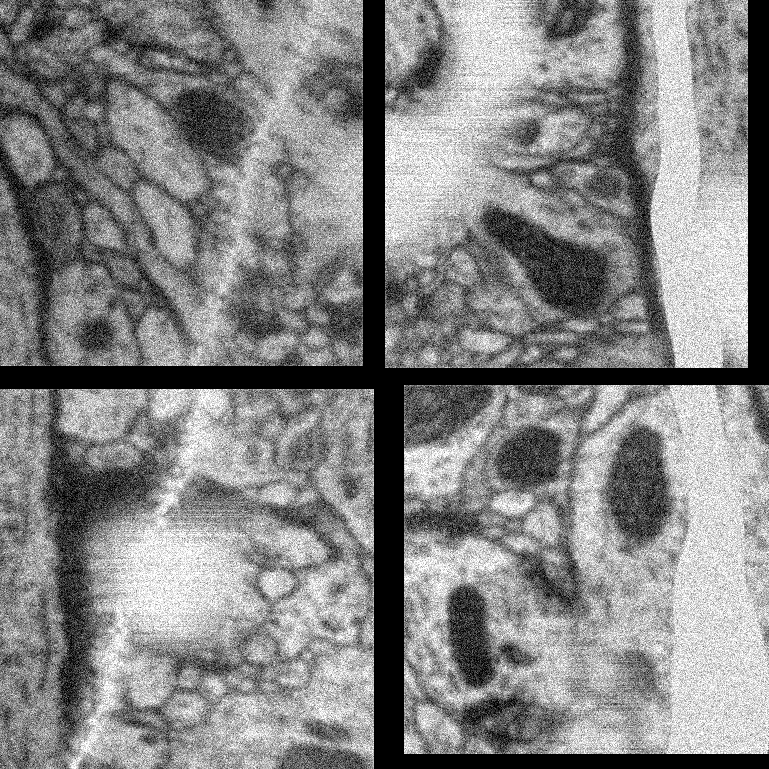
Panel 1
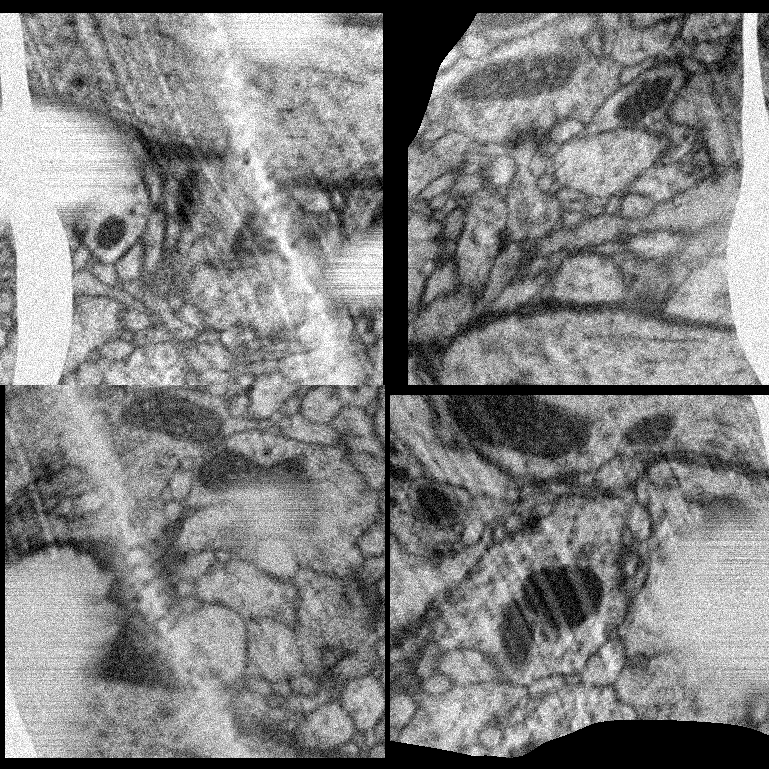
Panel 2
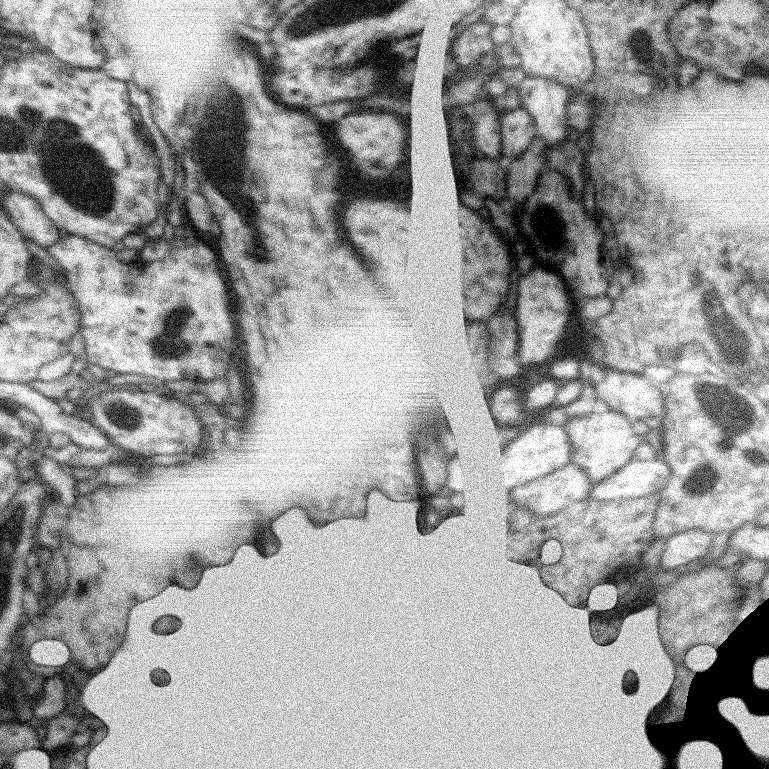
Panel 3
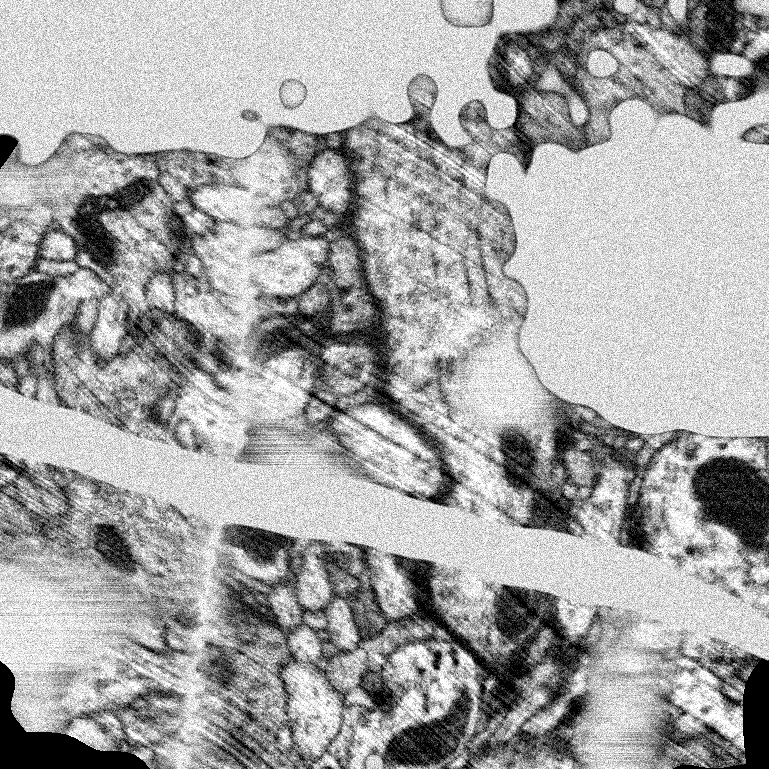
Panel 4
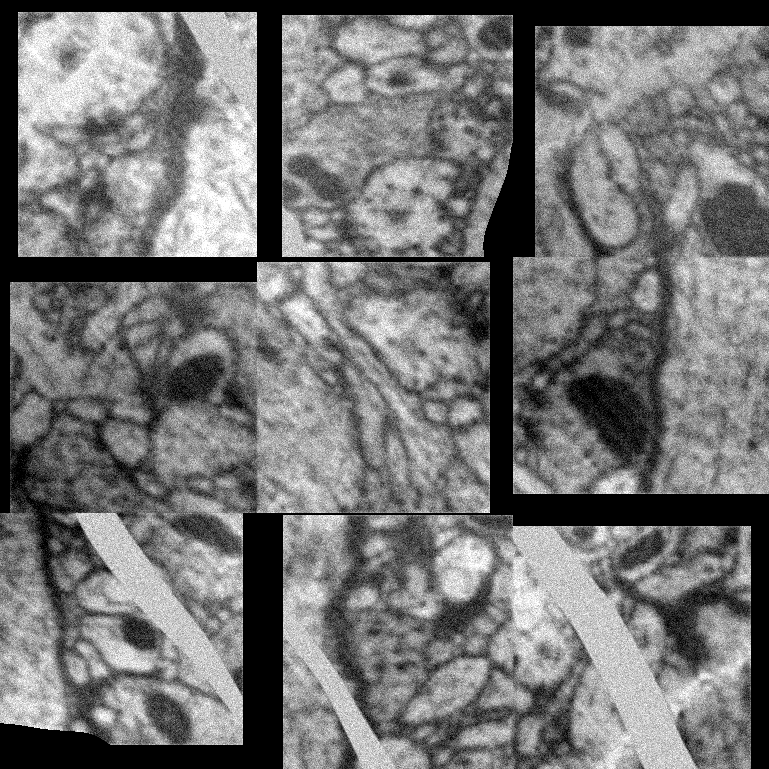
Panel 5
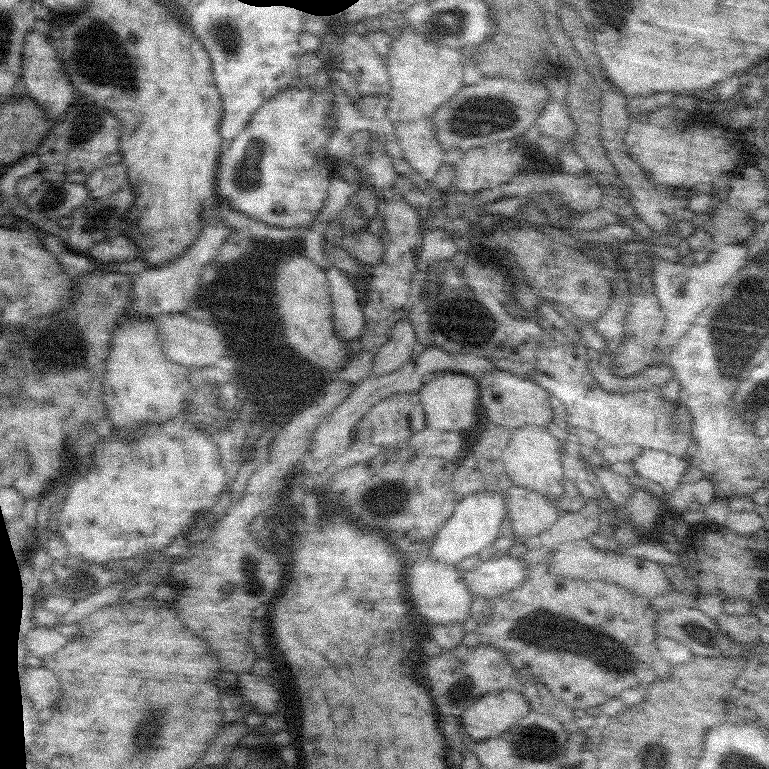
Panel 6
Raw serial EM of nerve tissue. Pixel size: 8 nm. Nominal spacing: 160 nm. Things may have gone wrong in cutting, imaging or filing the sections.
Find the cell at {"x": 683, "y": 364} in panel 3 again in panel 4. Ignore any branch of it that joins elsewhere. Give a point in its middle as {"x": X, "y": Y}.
{"x": 105, "y": 339}

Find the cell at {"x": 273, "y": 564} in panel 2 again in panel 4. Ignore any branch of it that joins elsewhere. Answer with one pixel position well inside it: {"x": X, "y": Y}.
{"x": 225, "y": 203}

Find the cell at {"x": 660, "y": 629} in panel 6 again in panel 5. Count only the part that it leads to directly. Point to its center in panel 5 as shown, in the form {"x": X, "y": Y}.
{"x": 405, "y": 76}

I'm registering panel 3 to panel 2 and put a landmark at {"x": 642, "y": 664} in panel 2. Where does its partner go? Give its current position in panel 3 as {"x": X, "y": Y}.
{"x": 57, "y": 276}

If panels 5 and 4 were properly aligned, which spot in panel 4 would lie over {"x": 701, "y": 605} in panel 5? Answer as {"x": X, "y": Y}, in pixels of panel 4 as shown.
{"x": 520, "y": 611}

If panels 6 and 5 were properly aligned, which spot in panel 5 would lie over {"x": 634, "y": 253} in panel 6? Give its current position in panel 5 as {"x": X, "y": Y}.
{"x": 363, "y": 447}

